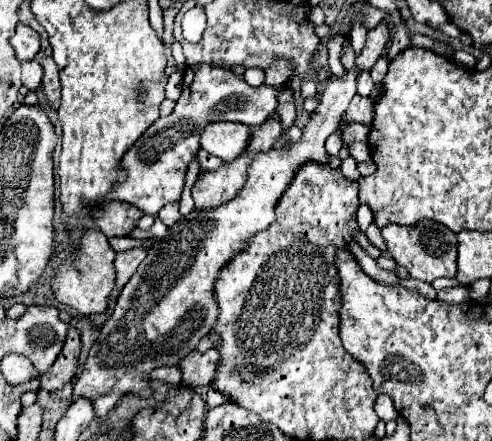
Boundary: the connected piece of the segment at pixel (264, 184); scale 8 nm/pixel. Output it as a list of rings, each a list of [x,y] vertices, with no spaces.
[[[381,22],[367,30],[367,42],[355,58],[357,68],[329,78],[321,92],[319,106],[309,114],[301,140],[291,142],[285,148],[275,146],[271,152],[259,152],[255,162],[247,168],[245,186],[233,200],[219,208],[193,208],[155,242],[147,252],[147,258],[121,290],[113,316],[103,324],[93,342],[83,372],[75,380],[73,400],[81,396],[89,398],[101,418],[127,392],[149,398],[151,386],[147,374],[159,366],[179,364],[179,360],[193,352],[199,340],[211,332],[219,316],[219,306],[215,304],[215,280],[219,270],[231,262],[231,256],[237,256],[247,248],[247,242],[255,232],[267,228],[275,220],[275,204],[303,164],[327,164],[329,154],[325,150],[325,140],[337,130],[341,116],[355,96],[355,80],[359,72],[373,68],[377,58],[385,52],[389,38],[389,22]]]

